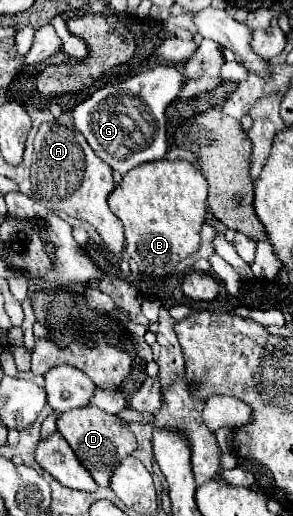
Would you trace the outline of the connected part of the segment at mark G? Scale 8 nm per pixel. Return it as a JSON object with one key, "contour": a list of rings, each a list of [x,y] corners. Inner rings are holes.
{"contour":[[[202,40],[198,50],[182,66],[156,66],[120,84],[100,88],[72,110],[74,124],[84,134],[90,148],[112,170],[126,174],[138,164],[164,158],[168,150],[164,110],[188,82],[204,76],[210,78],[220,76],[222,64],[224,64],[222,46],[214,40]]]}

